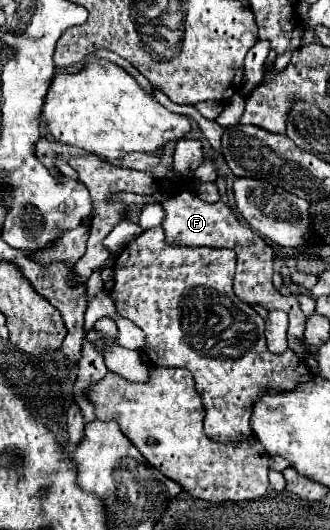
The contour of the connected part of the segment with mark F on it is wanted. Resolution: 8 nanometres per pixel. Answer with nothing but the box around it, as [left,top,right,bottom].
[162,191,308,357]

